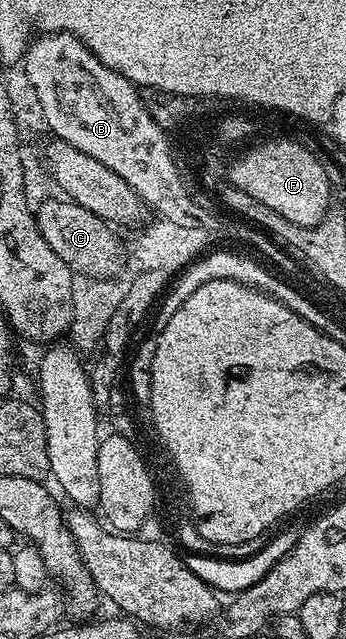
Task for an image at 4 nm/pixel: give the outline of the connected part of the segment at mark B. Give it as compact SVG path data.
M47 32L31 39L26 49L24 64L26 63L26 80L38 99L38 108L51 128L53 135L59 140L68 142L76 150L88 154L88 158L96 158L96 162L104 162L108 170L120 174L132 190L142 199L147 209L155 208L157 215L173 217L182 225L187 225L192 214L192 207L198 202L193 195L186 193L187 181L183 177L175 176L174 165L168 151L167 129L154 121L152 113L146 109L141 100L139 89L128 78L124 78L116 70L104 66L88 46L71 32Z

